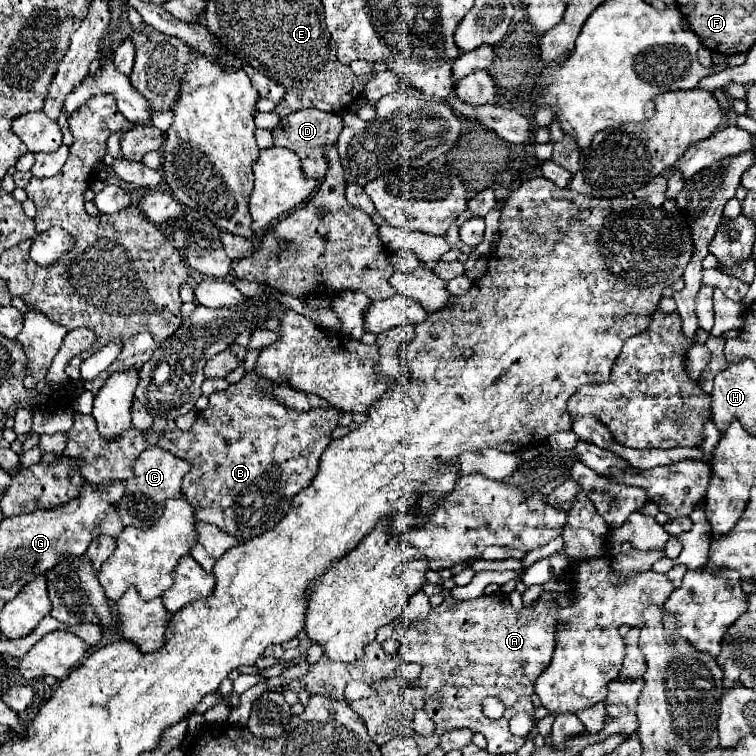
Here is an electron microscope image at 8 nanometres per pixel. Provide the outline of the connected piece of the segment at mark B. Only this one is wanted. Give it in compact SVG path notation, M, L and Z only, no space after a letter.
M254 370L248 371L242 380L238 381L238 383L234 383L234 385L230 385L226 391L212 393L208 407L206 407L202 413L198 413L196 423L192 425L190 431L180 431L180 429L176 429L176 431L166 433L166 435L158 441L158 447L162 447L164 451L174 453L174 455L186 459L186 461L192 465L190 473L184 477L182 493L184 493L184 497L192 503L192 507L196 509L196 519L198 519L198 521L204 521L204 523L214 523L214 525L218 525L222 531L226 531L226 533L230 533L230 535L234 535L234 537L238 537L238 539L252 539L252 537L262 535L264 531L272 529L272 527L288 513L294 495L300 493L302 489L306 489L306 487L312 483L312 479L316 477L318 465L320 465L320 455L326 451L328 443L332 441L330 433L338 427L338 419L340 419L340 411L338 411L338 409L307 412L288 411L284 405L280 405L280 403L274 401L272 397L262 395L262 393L256 391L256 381L258 381L258 379L260 379L260 376Z

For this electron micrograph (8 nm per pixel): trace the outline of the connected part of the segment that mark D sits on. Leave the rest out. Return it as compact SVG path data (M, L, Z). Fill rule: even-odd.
M300 109L288 117L284 117L278 127L274 127L274 145L292 149L302 159L302 169L308 177L322 179L328 171L328 159L324 155L324 147L334 145L342 131L342 117L336 113L324 113L318 109Z

